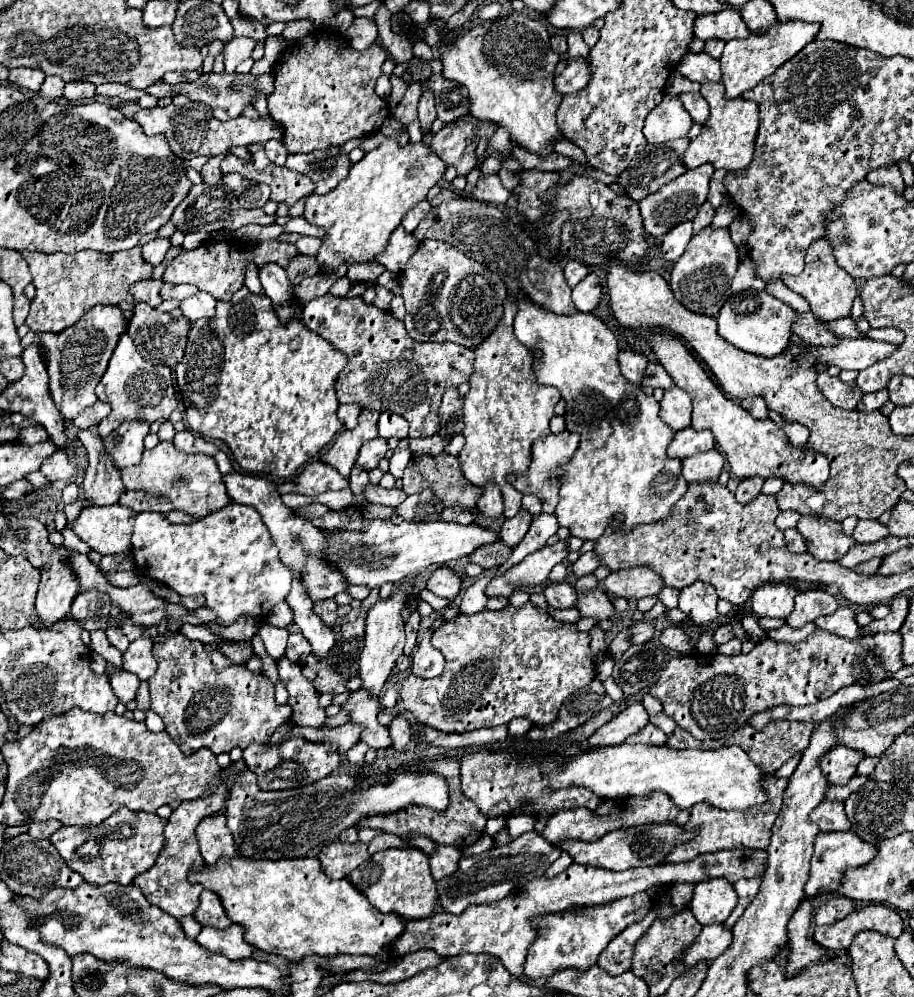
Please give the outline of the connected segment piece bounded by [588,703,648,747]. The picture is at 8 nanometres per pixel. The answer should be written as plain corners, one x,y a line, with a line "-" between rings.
632,703
628,709
624,709
620,715
616,715
610,723
600,727
588,743
592,747
602,745
620,745
626,741
628,735
638,733
644,725
648,725
648,713
642,703

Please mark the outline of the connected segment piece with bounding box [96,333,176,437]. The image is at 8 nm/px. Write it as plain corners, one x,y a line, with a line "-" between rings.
126,333
120,335
118,345
108,363
108,369
104,377
100,379
96,391
98,391
100,401
112,405
112,413
106,419
102,419
98,425
100,437
106,437
108,433
112,433
122,421
154,423
158,419
170,417
170,413
176,409
176,397
174,397
174,387
172,387
172,367
148,363
136,351
132,339

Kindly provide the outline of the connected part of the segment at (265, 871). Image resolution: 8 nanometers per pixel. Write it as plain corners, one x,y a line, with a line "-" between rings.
232,857
232,861
220,861
220,865
208,867
202,871
190,871
188,881
200,883
210,891
216,891
226,907
226,915
244,925
246,939
262,951
276,953
288,961
302,961
304,955
334,957
334,955
370,955
380,963
372,971
386,971
396,959
390,953
390,947
404,931
404,921
396,913
380,913
368,903
364,893
354,889
348,879
330,879
316,857
302,857
292,861
244,861
244,857

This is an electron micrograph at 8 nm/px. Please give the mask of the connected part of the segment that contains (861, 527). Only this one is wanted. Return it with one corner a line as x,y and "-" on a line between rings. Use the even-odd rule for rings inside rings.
858,521
852,537
856,543
874,543
888,535
888,529
878,521

